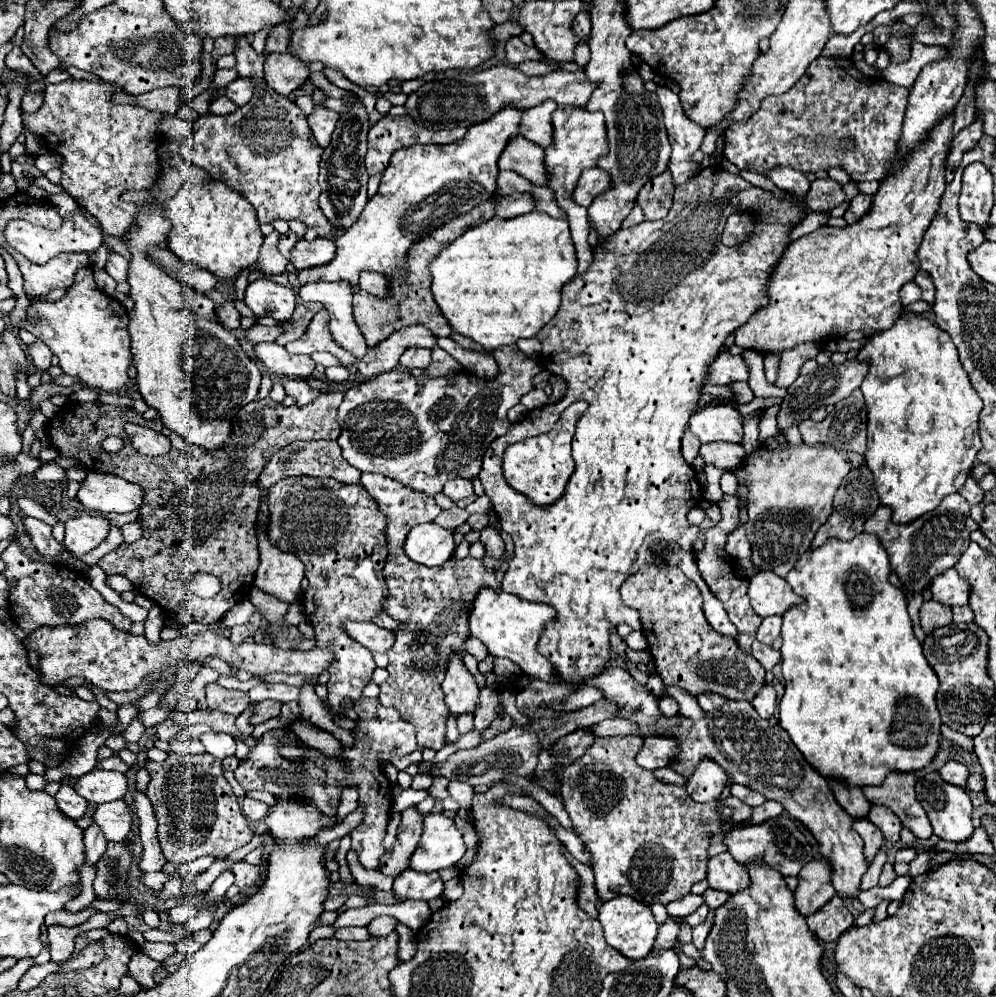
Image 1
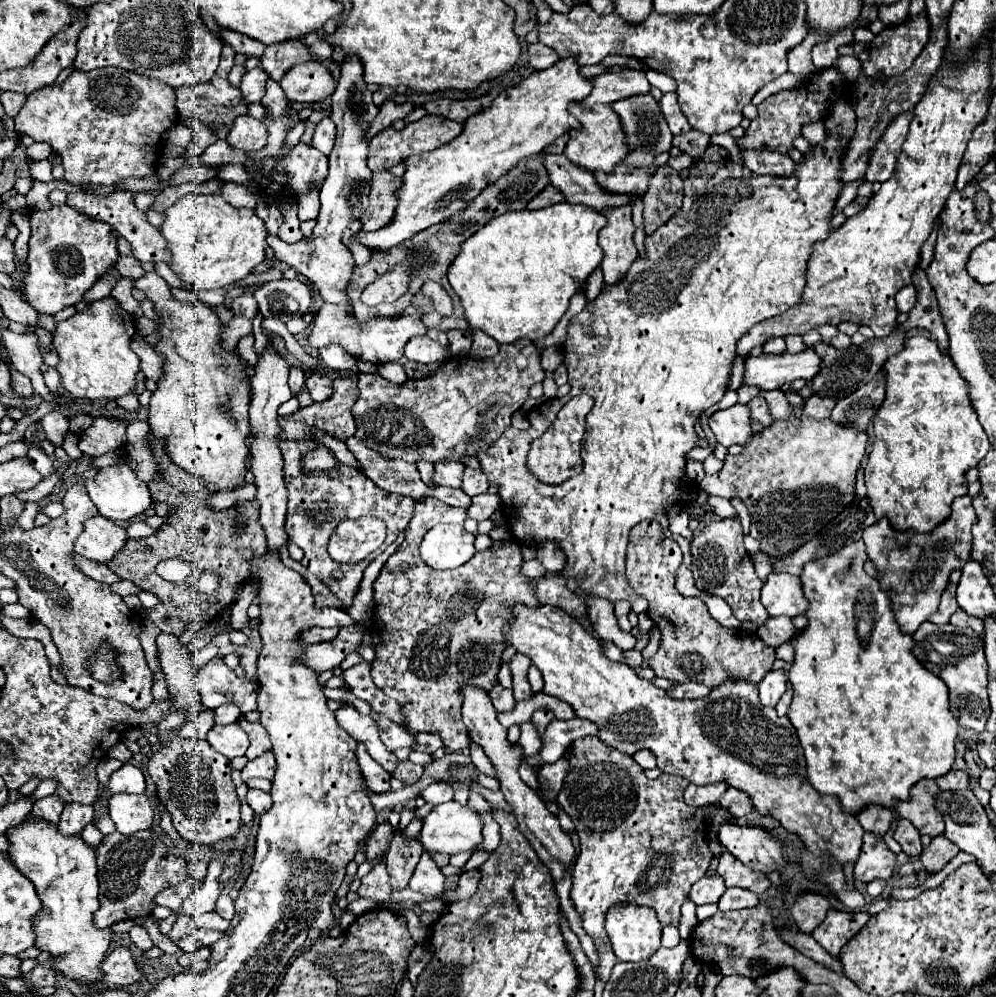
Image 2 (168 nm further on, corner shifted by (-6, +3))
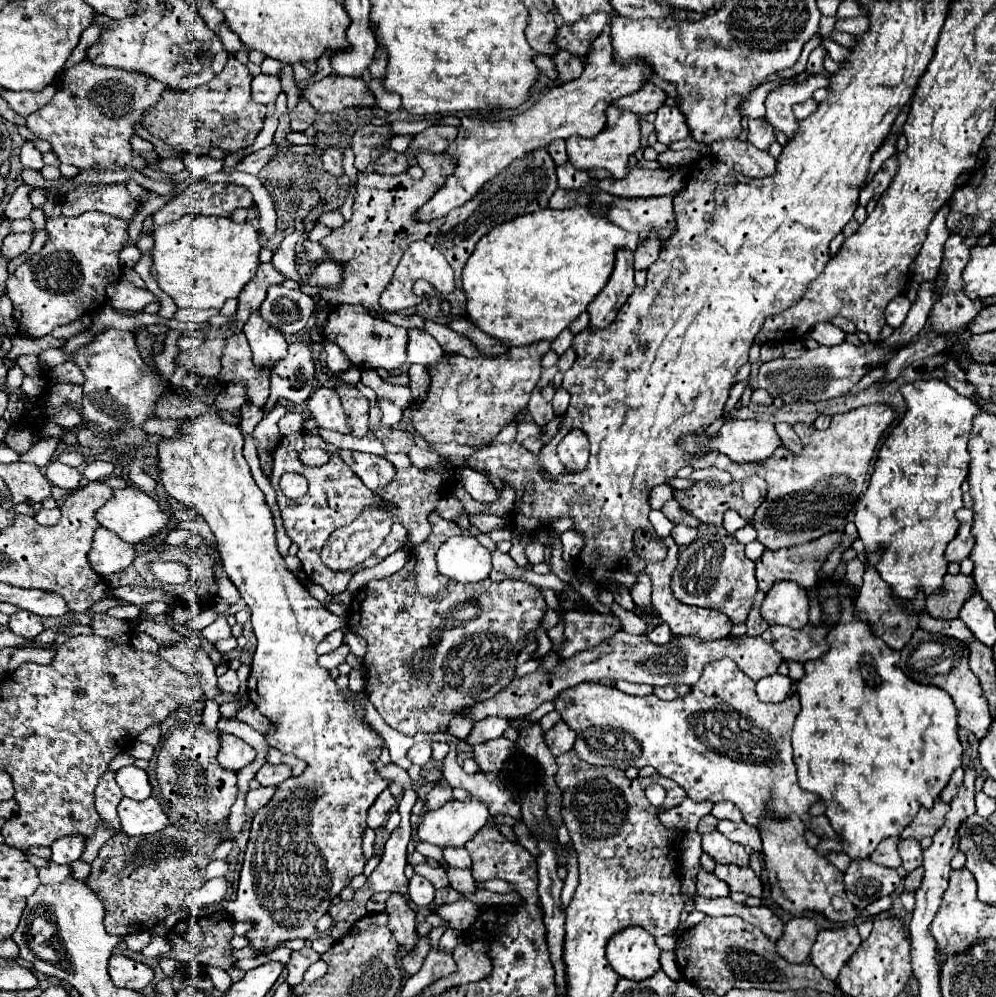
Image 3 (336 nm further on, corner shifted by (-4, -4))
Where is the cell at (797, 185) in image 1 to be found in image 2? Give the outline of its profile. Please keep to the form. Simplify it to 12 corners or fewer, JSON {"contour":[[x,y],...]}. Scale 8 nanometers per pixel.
{"contour":[[740,149],[744,167],[760,175],[790,175],[788,155]]}

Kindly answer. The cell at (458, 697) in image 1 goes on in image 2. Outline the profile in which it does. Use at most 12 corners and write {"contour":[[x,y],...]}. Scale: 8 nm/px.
{"contour":[[464,687],[462,719],[496,769],[504,799],[556,881],[574,845],[518,775],[524,751],[506,739],[490,697]]}

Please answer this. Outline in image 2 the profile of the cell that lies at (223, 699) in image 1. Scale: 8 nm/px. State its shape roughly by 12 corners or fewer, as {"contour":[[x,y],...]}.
{"contour":[[214,657],[196,671],[202,705],[256,709],[258,685]]}

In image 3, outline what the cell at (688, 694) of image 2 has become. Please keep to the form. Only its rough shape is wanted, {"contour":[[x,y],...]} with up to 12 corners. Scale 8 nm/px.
{"contour":[[662,686],[654,688],[660,700],[684,698],[688,686]]}

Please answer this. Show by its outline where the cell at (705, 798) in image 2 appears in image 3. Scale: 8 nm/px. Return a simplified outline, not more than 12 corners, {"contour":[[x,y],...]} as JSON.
{"contour":[[712,802],[682,804],[660,812],[660,820],[684,832],[696,830],[702,816],[710,814]]}

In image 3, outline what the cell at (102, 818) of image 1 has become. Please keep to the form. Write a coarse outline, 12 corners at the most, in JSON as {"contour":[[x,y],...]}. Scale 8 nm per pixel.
{"contour":[[122,798],[118,818],[126,836],[168,826],[154,798]]}

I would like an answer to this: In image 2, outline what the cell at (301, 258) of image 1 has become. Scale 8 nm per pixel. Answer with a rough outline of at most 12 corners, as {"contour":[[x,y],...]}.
{"contour":[[344,57],[336,145],[312,237],[268,235],[274,257],[330,303],[350,301],[342,233],[368,207],[364,133],[374,105],[362,61]]}

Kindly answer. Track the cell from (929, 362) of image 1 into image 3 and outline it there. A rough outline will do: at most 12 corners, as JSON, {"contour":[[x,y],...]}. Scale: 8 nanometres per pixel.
{"contour":[[900,386],[854,522],[898,598],[940,592],[976,406]]}

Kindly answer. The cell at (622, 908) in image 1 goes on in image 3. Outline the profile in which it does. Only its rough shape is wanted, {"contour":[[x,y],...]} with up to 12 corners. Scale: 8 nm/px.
{"contour":[[640,926],[616,932],[606,960],[618,976],[644,980],[660,948]]}

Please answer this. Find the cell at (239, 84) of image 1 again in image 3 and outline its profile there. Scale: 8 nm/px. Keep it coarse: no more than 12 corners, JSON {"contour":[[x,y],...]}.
{"contour":[[258,74],[252,100],[270,104],[280,94],[280,78]]}

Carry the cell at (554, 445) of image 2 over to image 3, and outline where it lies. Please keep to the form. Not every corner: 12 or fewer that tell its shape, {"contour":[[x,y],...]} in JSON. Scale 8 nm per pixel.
{"contour":[[572,428],[556,454],[570,472],[588,464],[588,444],[582,430]]}

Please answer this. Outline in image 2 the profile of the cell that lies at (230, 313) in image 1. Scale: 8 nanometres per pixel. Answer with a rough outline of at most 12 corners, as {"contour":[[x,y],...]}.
{"contour":[[258,285],[248,287],[232,301],[234,315],[254,319],[258,305],[252,297]]}

